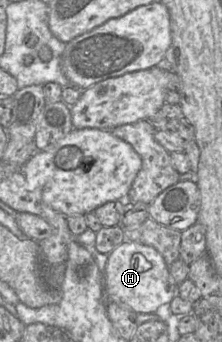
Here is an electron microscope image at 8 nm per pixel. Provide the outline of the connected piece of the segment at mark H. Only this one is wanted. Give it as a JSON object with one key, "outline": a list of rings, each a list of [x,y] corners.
{"outline":[[[124,241],[108,254],[106,264],[107,297],[124,308],[130,308],[136,313],[155,313],[161,305],[168,305],[178,295],[178,284],[169,272],[169,265],[164,257],[152,246],[134,241]]]}

